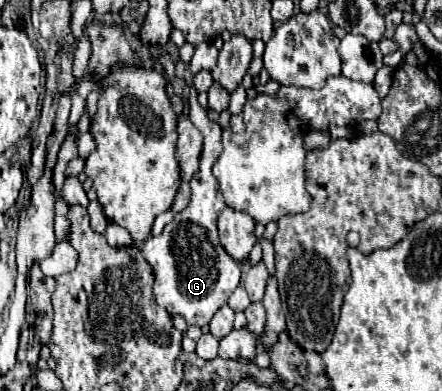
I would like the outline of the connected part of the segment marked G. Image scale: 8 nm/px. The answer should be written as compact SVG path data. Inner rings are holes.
M190 90L189 117L195 127L203 133L203 153L199 161L199 171L191 179L191 203L187 209L177 213L169 225L165 225L159 237L149 237L141 243L141 253L145 261L153 267L155 285L153 293L161 307L169 311L169 315L181 315L187 325L207 327L211 317L223 307L229 295L235 291L241 279L239 263L223 249L217 235L217 217L225 207L223 195L219 191L219 183L211 173L213 163L221 155L222 128L213 122L206 109L199 105L197 91Z

